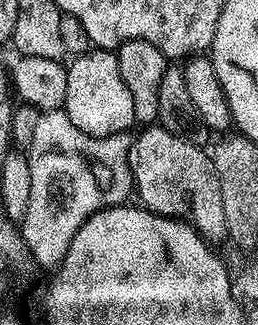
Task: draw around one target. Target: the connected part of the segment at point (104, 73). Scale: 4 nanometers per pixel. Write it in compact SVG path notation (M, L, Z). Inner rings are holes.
M90 48L85 54L76 55L72 59L73 63L68 63L67 66L67 96L65 97L64 111L66 116L71 120L71 124L75 124L75 128L79 128L79 132L87 132L91 136L96 138L106 138L112 134L123 134L126 133L130 128L129 125L134 125L137 122L137 117L135 116L135 107L131 101L131 92L127 92L127 84L123 84L123 76L119 76L119 60L117 59L116 53L112 50L102 50L100 48Z

